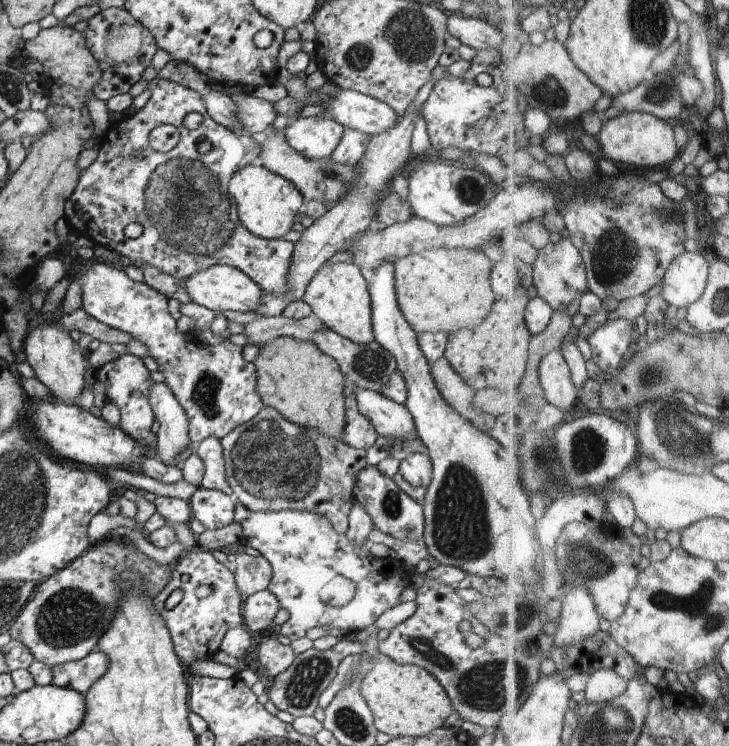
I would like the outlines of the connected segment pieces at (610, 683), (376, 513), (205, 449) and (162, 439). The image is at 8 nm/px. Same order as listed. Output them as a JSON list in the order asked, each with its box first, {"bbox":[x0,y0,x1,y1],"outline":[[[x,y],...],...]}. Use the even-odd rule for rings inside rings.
[{"bbox":[586,668,630,703],"outline":[[[602,668],[590,676],[586,688],[588,703],[610,702],[628,692],[630,680],[622,676],[618,670]]]},{"bbox":[352,466,425,540],"outline":[[[364,466],[356,474],[356,484],[352,488],[352,496],[358,502],[368,516],[372,517],[376,528],[386,534],[396,536],[398,540],[423,540],[425,516],[423,505],[408,496],[393,478],[383,475],[376,466]]]},{"bbox":[195,438,234,497],"outline":[[[208,438],[195,446],[196,453],[203,459],[205,474],[201,483],[204,489],[220,490],[233,497],[234,491],[229,486],[221,442]]]},{"bbox":[148,383,193,464],"outline":[[[154,383],[148,394],[148,402],[160,424],[155,454],[162,462],[172,464],[188,446],[193,446],[187,415],[167,384]]]}]

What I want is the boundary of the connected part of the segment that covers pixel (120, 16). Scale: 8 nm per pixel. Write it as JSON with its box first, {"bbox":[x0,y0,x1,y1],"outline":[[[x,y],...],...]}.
{"bbox":[85,7,158,100],"outline":[[[110,7],[88,20],[88,30],[85,31],[86,46],[96,58],[101,71],[100,82],[94,86],[94,97],[98,100],[108,100],[128,93],[151,65],[152,58],[158,50],[157,40],[152,32],[139,20],[136,20],[125,7]]]}

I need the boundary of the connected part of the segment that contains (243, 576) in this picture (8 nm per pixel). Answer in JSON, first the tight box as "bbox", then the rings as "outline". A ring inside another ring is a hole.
{"bbox":[232,552,273,597],"outline":[[[243,552],[236,553],[232,563],[235,584],[243,597],[267,589],[273,571],[271,565],[262,556],[250,556]]]}

